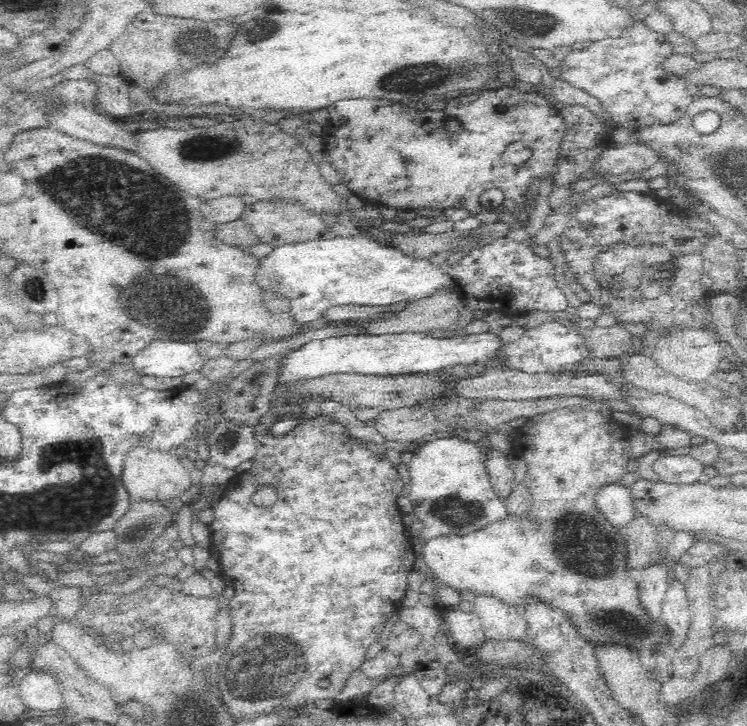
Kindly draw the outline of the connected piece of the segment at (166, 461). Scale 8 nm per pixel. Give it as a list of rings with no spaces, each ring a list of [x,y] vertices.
[[[136,446],[126,453],[121,473],[123,485],[132,498],[168,501],[180,496],[188,488],[194,488],[189,470],[186,466],[180,467],[168,451],[159,452]]]

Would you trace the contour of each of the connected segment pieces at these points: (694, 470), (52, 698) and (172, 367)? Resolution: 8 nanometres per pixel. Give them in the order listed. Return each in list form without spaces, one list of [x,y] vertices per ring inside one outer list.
[[[660,455],[653,462],[653,469],[662,482],[672,484],[698,483],[705,479],[702,466],[692,456]]]
[[[33,670],[21,682],[17,683],[20,698],[30,710],[56,710],[63,706],[62,689],[54,677],[40,671]]]
[[[154,340],[133,358],[133,369],[156,378],[178,378],[202,368],[198,345],[194,342]]]

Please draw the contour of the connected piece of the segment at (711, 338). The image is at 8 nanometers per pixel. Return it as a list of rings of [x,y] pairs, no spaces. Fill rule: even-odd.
[[[675,330],[660,336],[653,352],[654,360],[665,370],[676,375],[680,380],[696,380],[706,382],[716,370],[720,370],[722,362],[722,342],[716,332],[710,330]]]

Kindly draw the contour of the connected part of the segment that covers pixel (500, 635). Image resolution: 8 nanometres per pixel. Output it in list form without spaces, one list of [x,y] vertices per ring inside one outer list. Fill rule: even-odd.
[[[478,598],[473,606],[473,612],[482,622],[486,622],[486,636],[492,640],[526,640],[522,634],[528,630],[527,620],[524,624],[516,624],[518,612],[507,604],[502,604],[497,598]],[[508,628],[508,630],[494,630]]]

